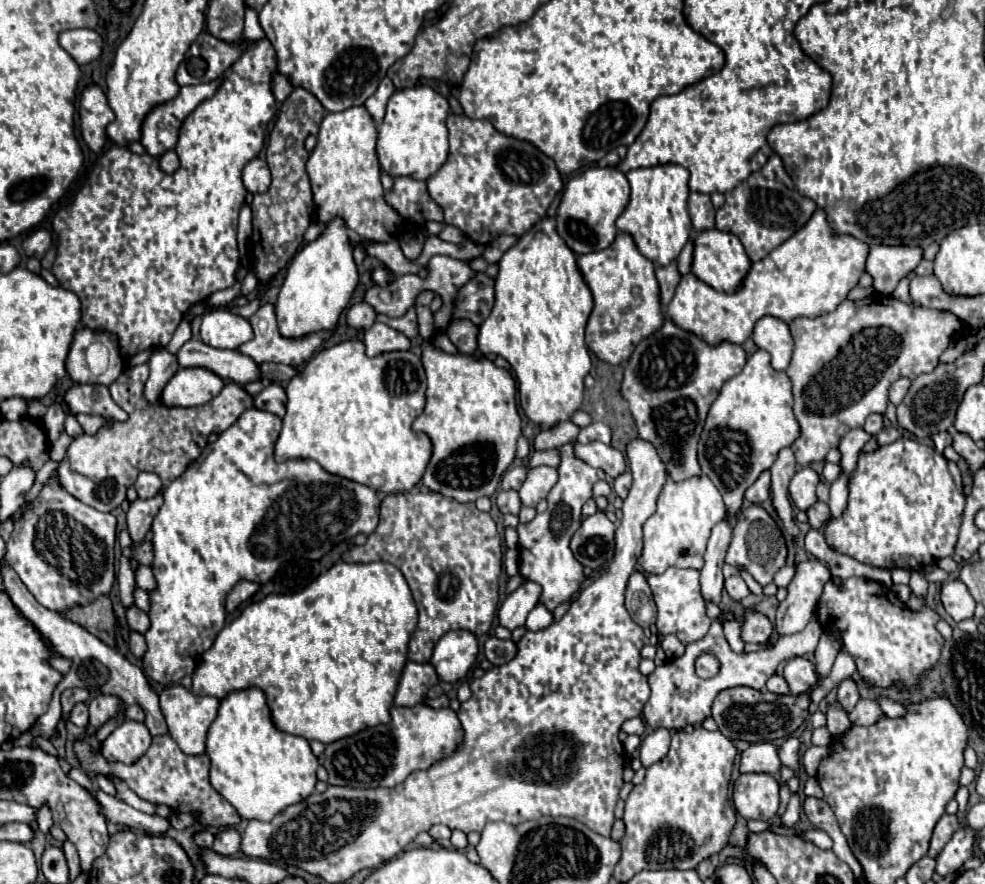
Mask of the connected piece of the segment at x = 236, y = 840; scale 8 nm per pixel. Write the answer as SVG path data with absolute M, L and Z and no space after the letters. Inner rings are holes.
M224 828L224 846L214 846L214 850L218 854L224 854L224 856L232 856L240 850L240 832L236 828Z

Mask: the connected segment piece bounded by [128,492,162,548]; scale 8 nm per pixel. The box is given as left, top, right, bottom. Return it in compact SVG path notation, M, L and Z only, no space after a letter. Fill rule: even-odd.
M162 492L158 496L154 496L154 498L150 498L150 500L138 498L136 502L130 504L128 532L130 532L130 538L132 538L132 548L136 548L136 546L140 546L144 542L144 536L150 530L152 520L158 514L160 506L162 506Z

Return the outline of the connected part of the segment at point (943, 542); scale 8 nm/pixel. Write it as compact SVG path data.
M904 436L888 446L880 446L874 452L860 454L856 470L848 478L848 492L850 496L844 514L826 526L826 542L836 552L852 556L862 564L906 570L922 570L924 566L954 554L962 510L966 504L962 494L962 476L958 466L934 448Z

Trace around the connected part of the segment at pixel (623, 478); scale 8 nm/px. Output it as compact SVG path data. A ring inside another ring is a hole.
M626 470L626 472L620 474L620 476L616 478L616 482L614 482L616 494L618 494L620 498L626 498L626 494L628 494L628 490L630 490L630 484L632 484L632 474L628 474L628 470Z

